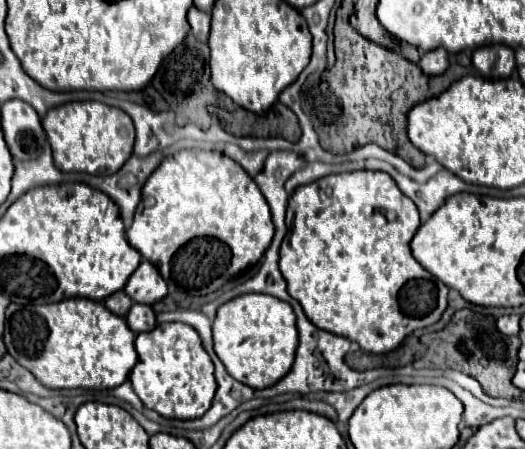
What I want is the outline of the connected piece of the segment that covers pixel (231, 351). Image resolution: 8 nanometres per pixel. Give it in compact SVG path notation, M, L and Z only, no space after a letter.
M243 294L225 302L217 310L213 338L215 354L225 364L227 372L235 380L259 390L273 386L291 370L299 344L293 308L269 294Z

